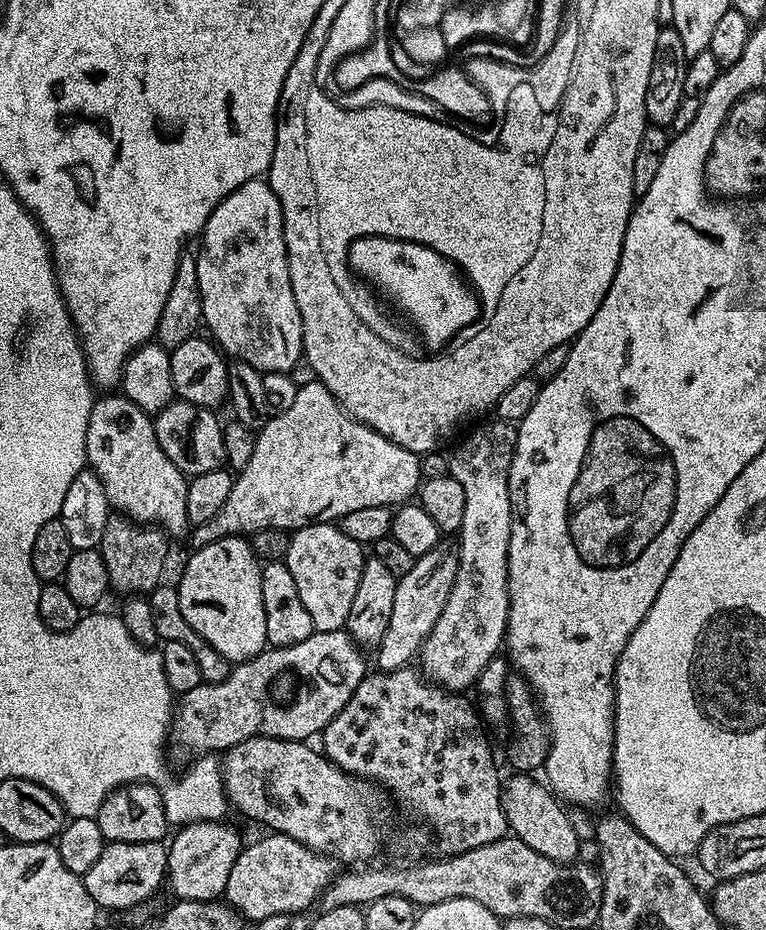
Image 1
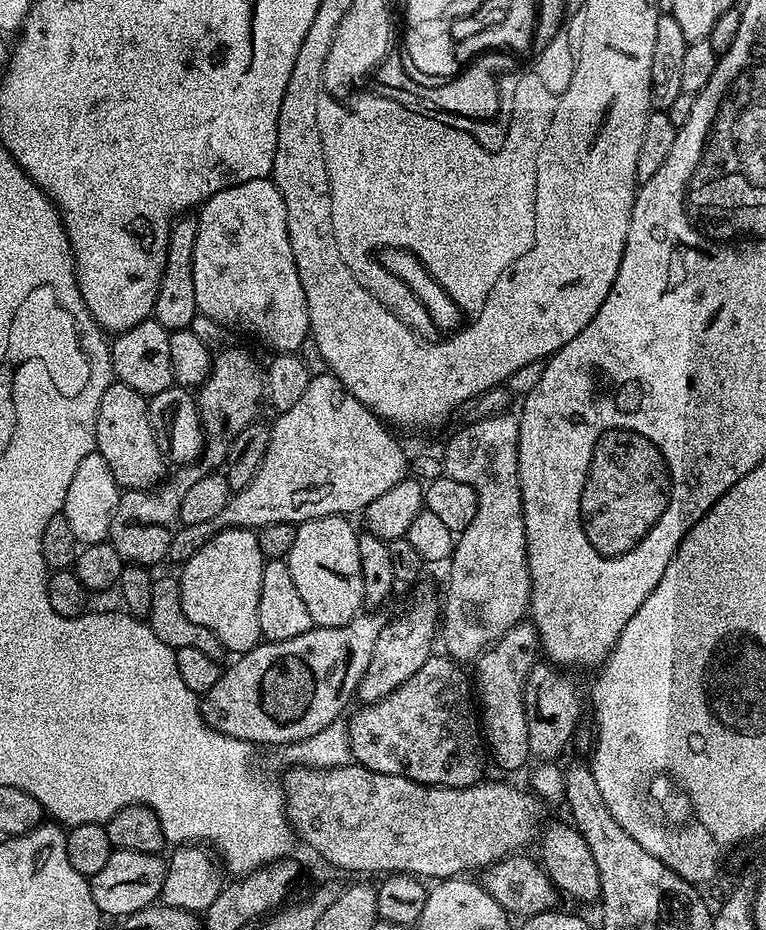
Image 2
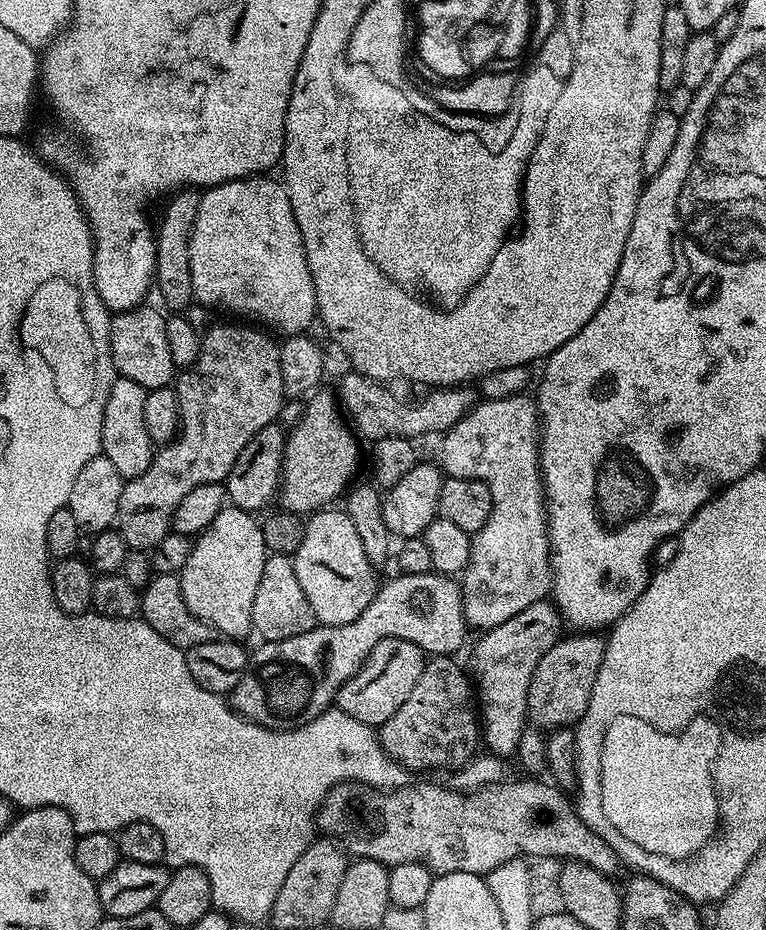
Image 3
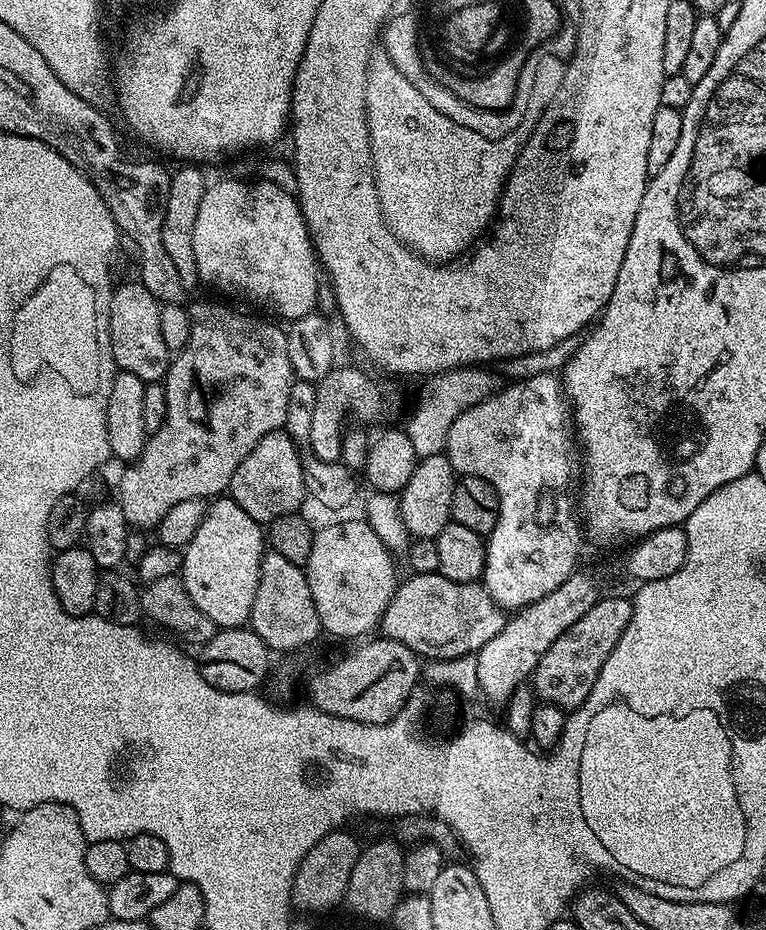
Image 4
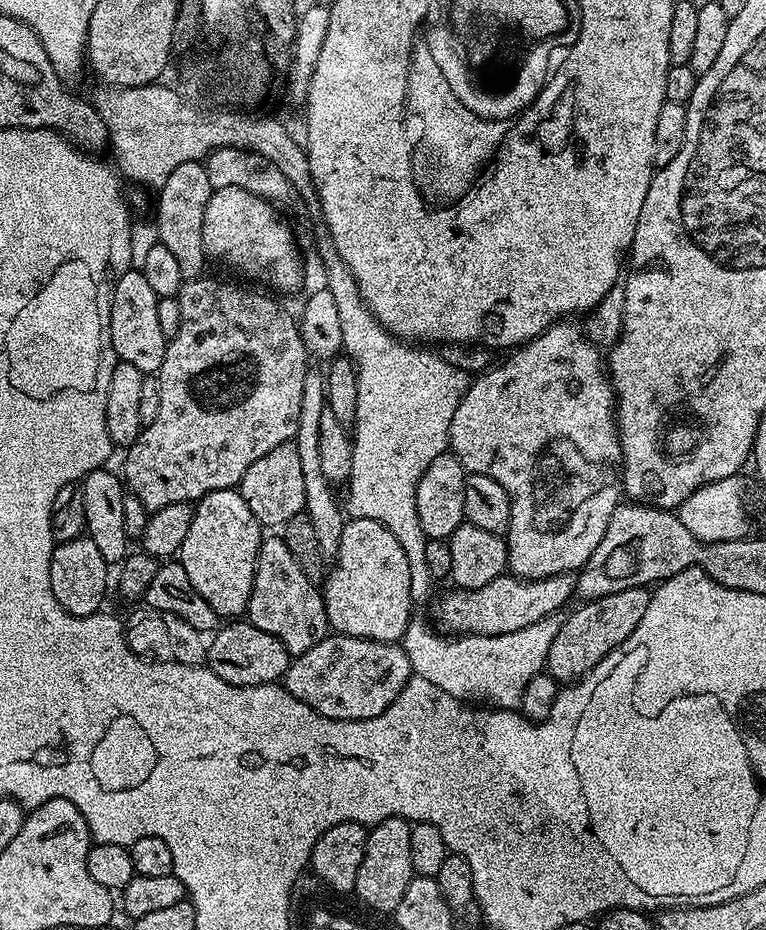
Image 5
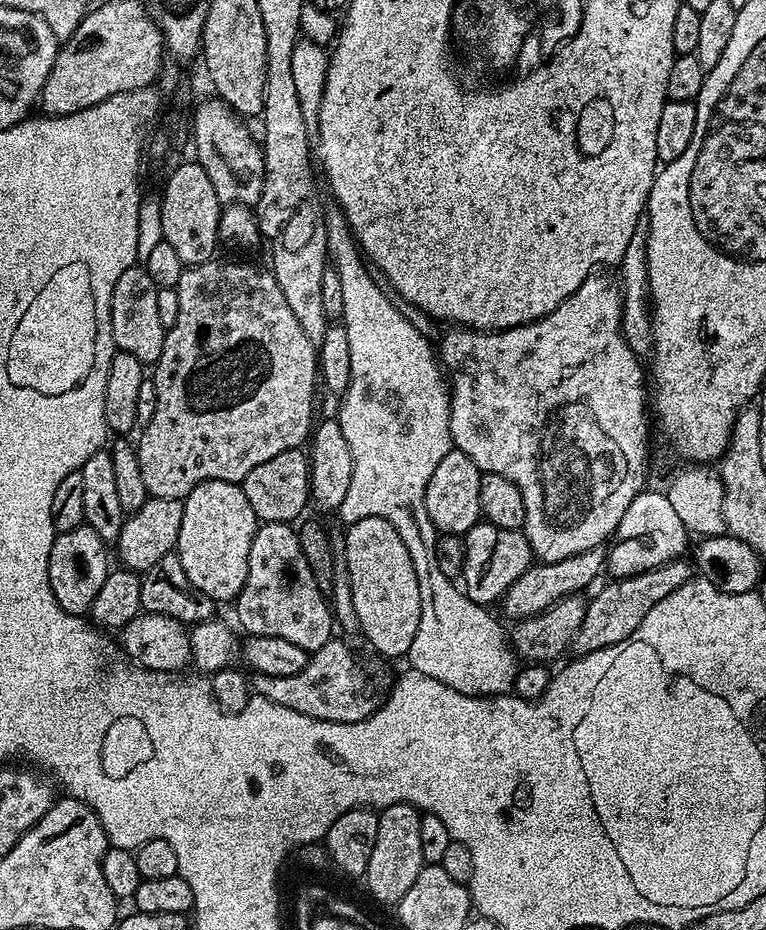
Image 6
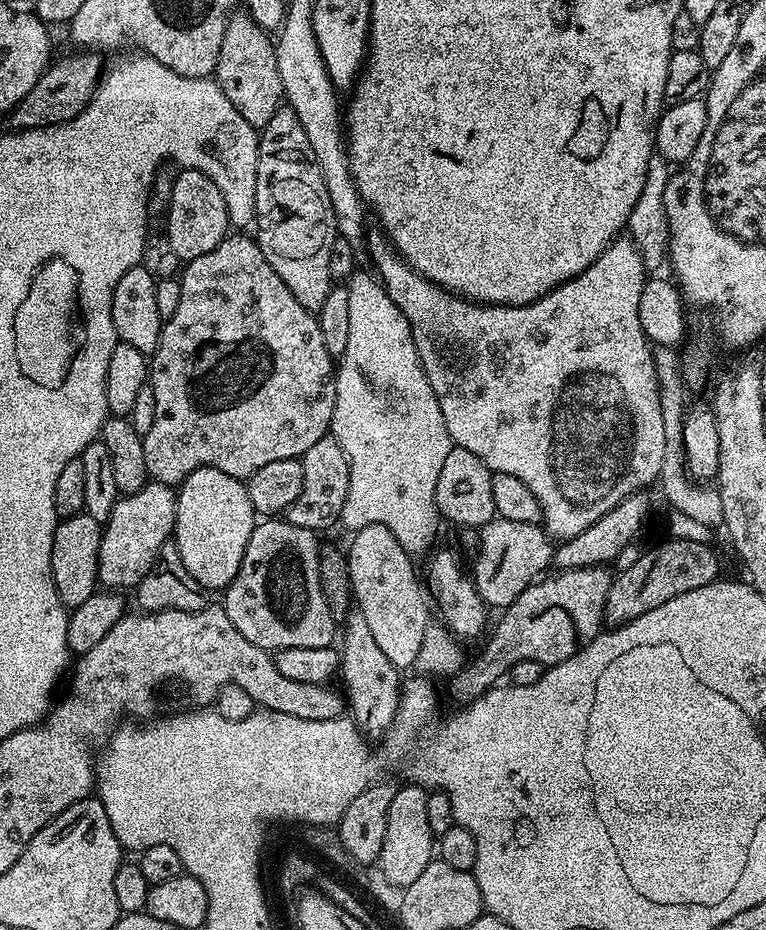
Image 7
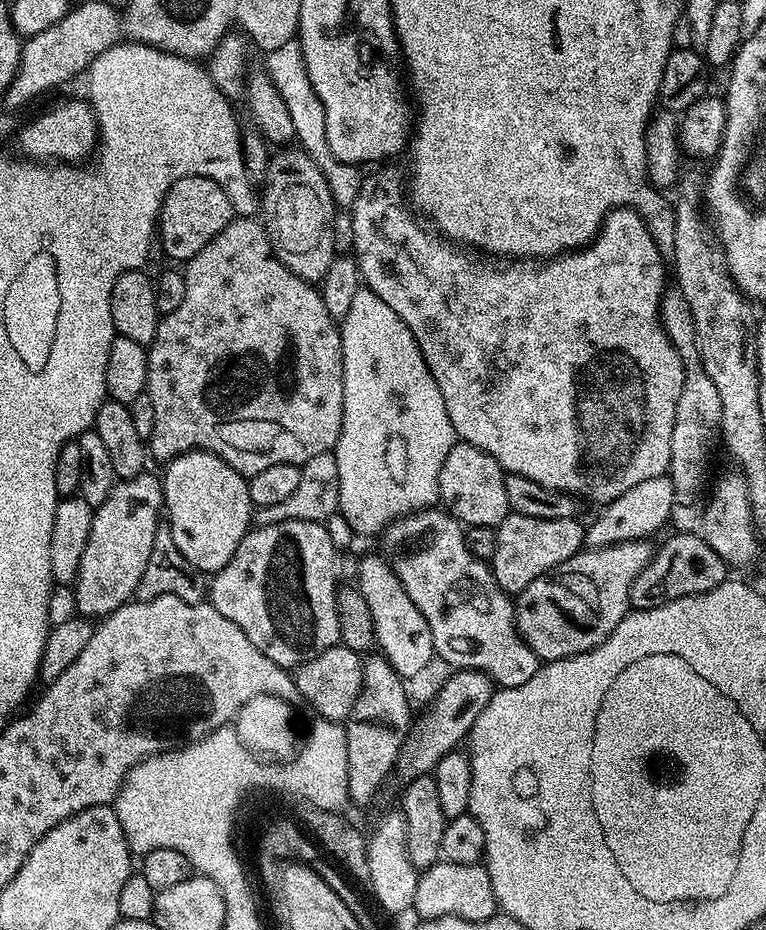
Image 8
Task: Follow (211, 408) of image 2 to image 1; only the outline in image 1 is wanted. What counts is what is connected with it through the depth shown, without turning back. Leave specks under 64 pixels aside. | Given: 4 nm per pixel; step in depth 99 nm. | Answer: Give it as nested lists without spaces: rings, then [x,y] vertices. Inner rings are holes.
[[[112,514],[106,522],[99,550],[106,562],[108,583],[123,594],[148,594],[165,579],[169,537],[161,529],[138,524],[123,514]]]

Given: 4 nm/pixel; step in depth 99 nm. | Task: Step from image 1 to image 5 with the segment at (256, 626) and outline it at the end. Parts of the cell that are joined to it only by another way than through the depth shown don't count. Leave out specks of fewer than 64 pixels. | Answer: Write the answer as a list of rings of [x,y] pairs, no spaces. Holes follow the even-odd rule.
[[[236,488],[214,490],[195,501],[190,530],[186,534],[186,542],[182,542],[180,547],[178,562],[186,570],[194,590],[198,590],[198,594],[202,594],[202,598],[206,598],[206,602],[210,602],[210,607],[222,618],[240,618],[248,611],[256,573],[256,555],[262,539],[260,531],[260,521],[254,518],[250,506],[246,506],[242,494]]]

